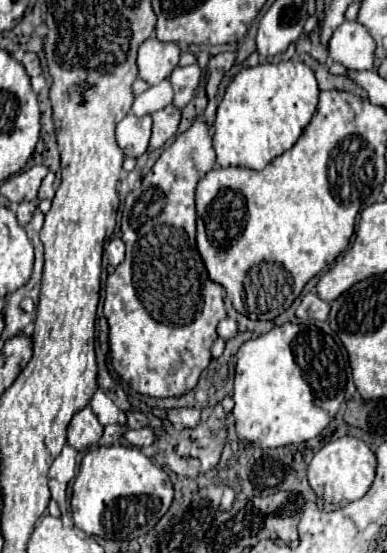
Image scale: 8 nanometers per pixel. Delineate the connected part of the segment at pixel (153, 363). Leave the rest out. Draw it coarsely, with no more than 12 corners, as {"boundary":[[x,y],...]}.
{"boundary":[[197,118],[127,194],[107,278],[113,370],[179,398],[225,290],[195,244],[215,166]]}

